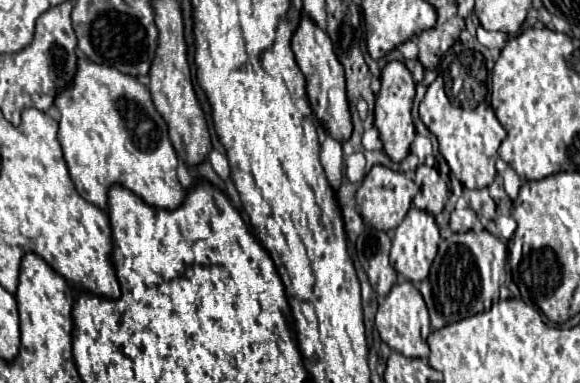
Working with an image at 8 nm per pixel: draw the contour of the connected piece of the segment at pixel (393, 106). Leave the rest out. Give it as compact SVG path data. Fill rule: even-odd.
M392 60L384 66L382 70L382 88L376 96L376 108L374 108L374 126L380 132L380 138L384 142L384 152L390 156L390 160L394 162L402 162L408 156L408 148L414 140L414 122L410 116L412 110L412 100L414 100L414 78L410 74L410 70L406 68L404 62L400 60Z

